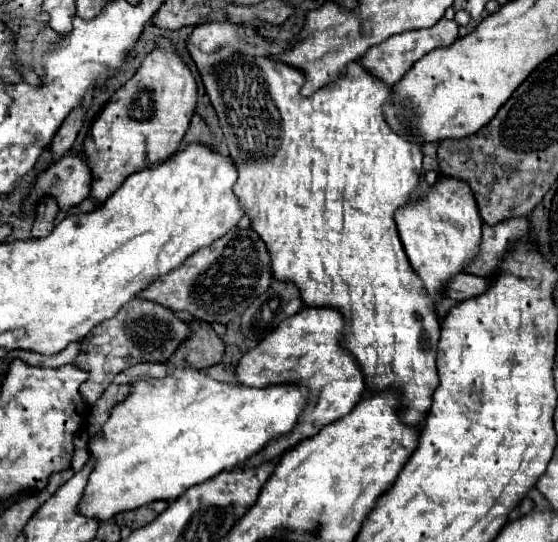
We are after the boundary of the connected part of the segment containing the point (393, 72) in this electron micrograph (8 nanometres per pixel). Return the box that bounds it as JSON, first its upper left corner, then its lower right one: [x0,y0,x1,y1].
[362,17,458,83]

